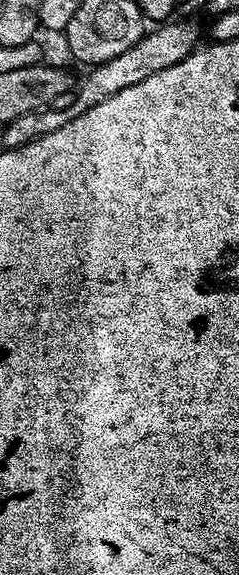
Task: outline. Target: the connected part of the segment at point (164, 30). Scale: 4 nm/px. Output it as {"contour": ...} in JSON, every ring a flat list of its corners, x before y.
{"contour":[[174,19,162,24,150,32,145,32,143,37,132,45,131,49,126,49,120,56,112,58,110,61,95,64,91,71,82,81,79,82,76,92,76,100,71,105,70,111,74,111,76,117,81,113,86,113,92,109,92,105,98,105,108,97,114,96,120,89,126,89,131,85,139,84,153,73,158,73,162,69,171,68,178,64,184,57,191,54,199,44,198,29,190,23,188,19]]}

